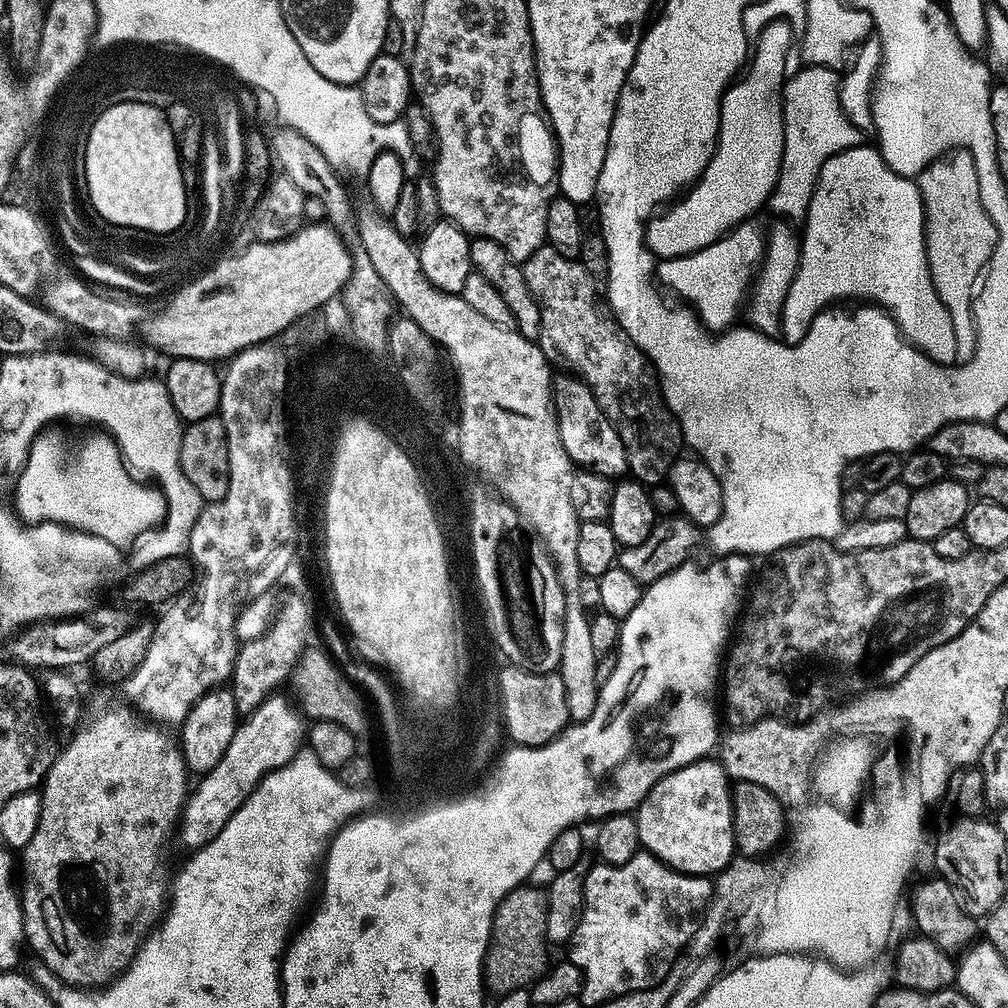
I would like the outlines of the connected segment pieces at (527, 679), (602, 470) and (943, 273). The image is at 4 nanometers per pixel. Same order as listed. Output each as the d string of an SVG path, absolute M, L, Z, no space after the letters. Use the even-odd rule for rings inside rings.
M504 666L504 669L500 668L498 675L502 677L504 683L504 692L502 695L502 702L504 703L503 710L506 712L506 719L508 722L505 724L505 729L509 737L513 736L515 743L517 745L526 748L539 748L541 744L549 744L551 740L555 740L565 728L568 727L570 723L568 708L567 708L567 694L566 686L563 685L563 679L558 674L545 674L543 672L527 672L525 668L518 668L515 666Z
M557 375L552 381L552 399L556 406L558 434L562 438L562 446L566 446L566 454L577 469L609 478L623 477L628 472L628 463L618 430L614 430L587 384L575 375L563 375Z
M951 151L950 154L942 154L938 159L931 160L920 171L918 183L924 199L930 278L934 282L934 290L938 290L938 298L942 298L946 310L950 310L950 322L954 322L954 335L958 337L956 359L960 364L969 364L976 356L978 346L975 314L972 309L973 296L976 292L974 282L980 265L987 259L988 253L991 253L993 240L995 240L994 225L990 222L985 208L981 207L981 200L977 200L976 175L967 153L955 154Z

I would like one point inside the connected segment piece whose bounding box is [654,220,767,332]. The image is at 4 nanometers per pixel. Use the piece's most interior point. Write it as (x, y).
(715, 282)

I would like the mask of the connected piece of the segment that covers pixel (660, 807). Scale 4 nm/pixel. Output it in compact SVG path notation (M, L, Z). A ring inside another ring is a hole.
M712 758L696 760L690 766L671 772L649 790L648 797L635 809L641 845L663 864L678 872L685 872L688 876L715 877L715 872L727 869L732 864L738 852L735 822L732 820L732 789L723 764Z

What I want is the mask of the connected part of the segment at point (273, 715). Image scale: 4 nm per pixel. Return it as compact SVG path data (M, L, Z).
M273 694L268 699L263 700L255 710L247 713L248 720L239 725L230 742L226 746L226 754L222 754L222 762L214 766L214 770L203 773L199 777L200 785L191 789L190 795L184 805L182 819L178 824L178 836L184 839L184 844L188 850L195 850L206 846L230 822L230 818L246 802L246 798L258 786L258 782L268 772L273 772L276 768L281 768L286 762L290 762L296 757L306 740L306 720L303 715L281 694Z

